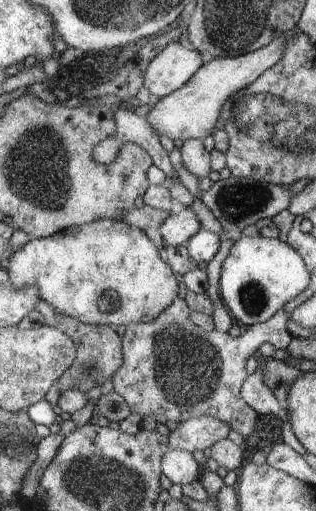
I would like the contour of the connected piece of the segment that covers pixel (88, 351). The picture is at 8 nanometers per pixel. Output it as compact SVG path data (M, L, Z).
M40 302L36 307L45 317L45 325L61 329L69 335L77 346L77 359L74 365L57 381L61 392L68 389L78 389L87 392L96 386L103 385L123 365L122 338L117 334L115 326L91 325L80 322L78 319L57 313L47 302Z

